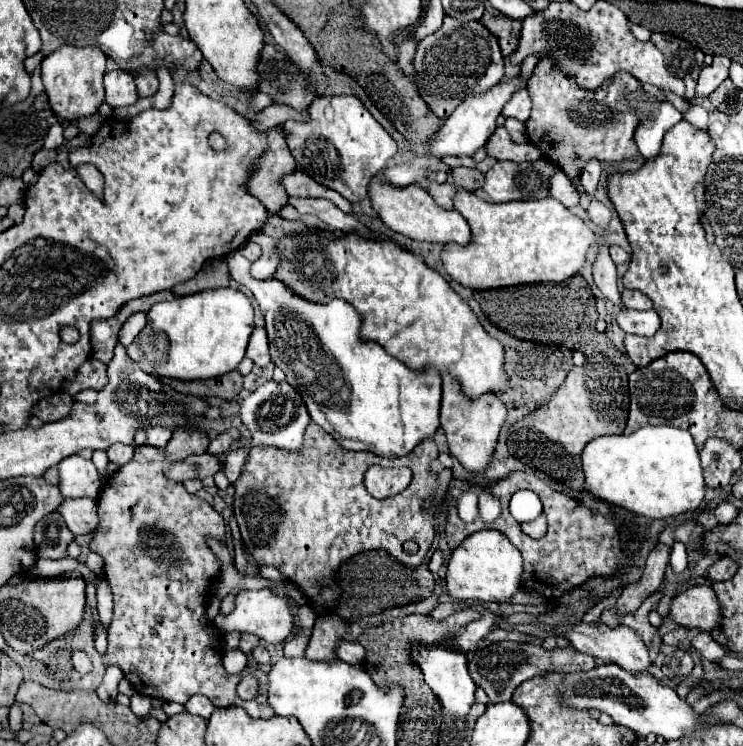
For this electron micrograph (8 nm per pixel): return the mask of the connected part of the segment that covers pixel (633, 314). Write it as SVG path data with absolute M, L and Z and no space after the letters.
M624 309L624 311L620 311L620 315L616 319L618 319L618 325L626 333L634 333L634 335L642 335L642 337L654 335L660 327L660 317L652 309L650 311Z

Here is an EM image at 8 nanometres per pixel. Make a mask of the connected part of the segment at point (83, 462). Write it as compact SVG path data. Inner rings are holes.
M72 455L72 457L62 459L58 463L58 469L60 469L60 489L62 489L64 497L92 497L92 499L98 499L104 481L102 481L100 473L96 471L92 459L84 459L82 455Z

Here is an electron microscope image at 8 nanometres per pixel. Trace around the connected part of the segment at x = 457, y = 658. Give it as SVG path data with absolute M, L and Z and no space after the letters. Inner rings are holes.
M414 645L410 659L422 669L428 687L442 701L442 707L454 715L466 715L470 705L474 703L476 685L468 673L468 657L458 649L446 649L444 645Z

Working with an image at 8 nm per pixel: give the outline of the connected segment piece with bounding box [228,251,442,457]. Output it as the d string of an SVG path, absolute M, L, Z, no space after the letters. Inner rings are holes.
M240 251L230 253L228 269L236 283L246 285L246 289L252 291L266 317L266 331L274 365L286 373L286 381L302 395L310 419L324 427L344 449L370 451L382 457L404 457L416 445L420 445L420 441L432 439L436 435L440 427L442 379L434 367L414 371L398 359L390 357L378 343L362 343L358 337L362 325L360 315L350 303L342 299L334 299L328 305L318 305L294 295L280 281L250 279L250 261Z

